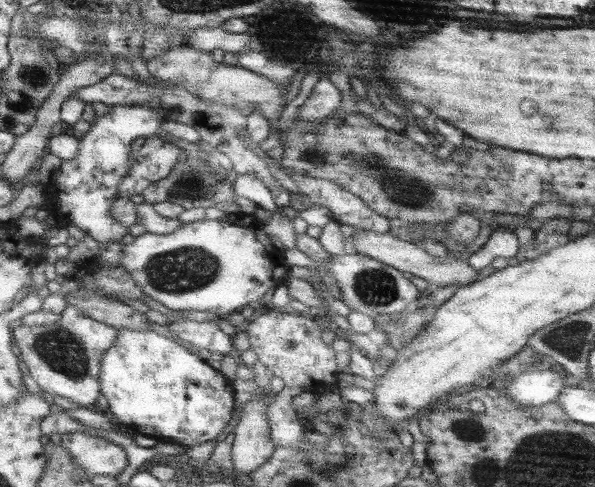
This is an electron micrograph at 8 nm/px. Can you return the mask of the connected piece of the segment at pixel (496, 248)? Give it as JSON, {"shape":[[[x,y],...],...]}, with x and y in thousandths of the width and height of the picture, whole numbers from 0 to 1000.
{"shape":[[[842,462],[829,470],[818,499],[788,528],[788,548],[805,561],[808,552],[822,548],[832,532],[859,536],[869,524],[869,511],[872,511],[869,483],[862,478],[862,470]]]}

